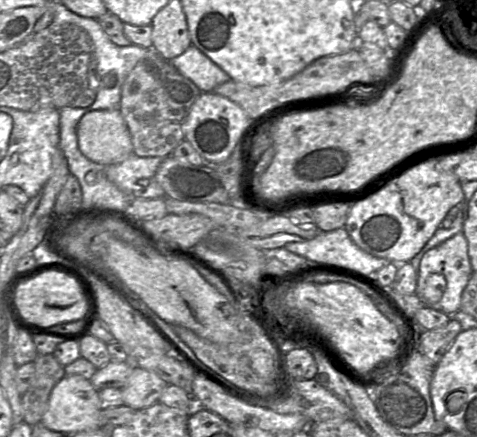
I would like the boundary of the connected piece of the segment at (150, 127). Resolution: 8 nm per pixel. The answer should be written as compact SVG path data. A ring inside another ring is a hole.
M149 49L125 78L121 87L119 110L123 116L133 145L133 153L139 157L168 157L184 140L184 122L192 104L200 95L200 89L180 74L169 61L163 59L154 49Z

